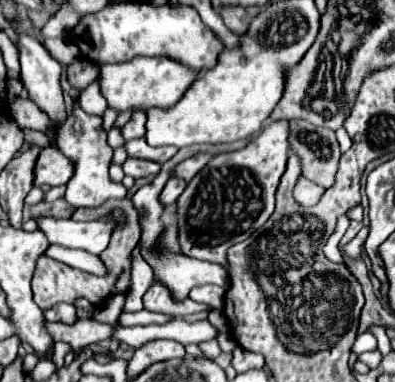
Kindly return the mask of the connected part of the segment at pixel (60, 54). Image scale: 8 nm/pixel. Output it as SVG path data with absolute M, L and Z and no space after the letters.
M46 39L44 41L46 51L60 63L74 63L76 61L76 47L66 43L64 39Z

